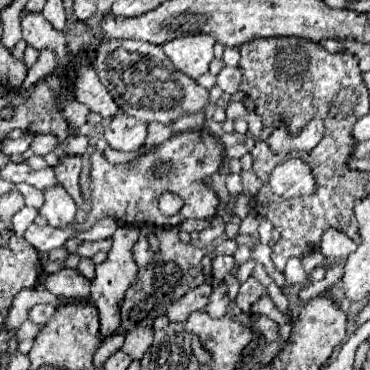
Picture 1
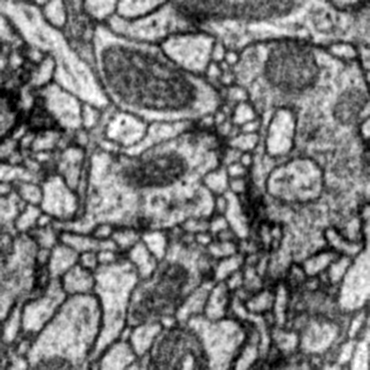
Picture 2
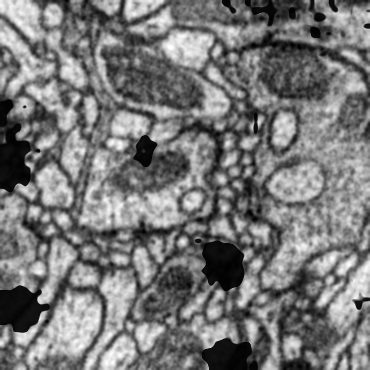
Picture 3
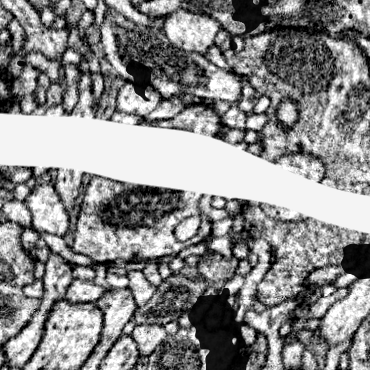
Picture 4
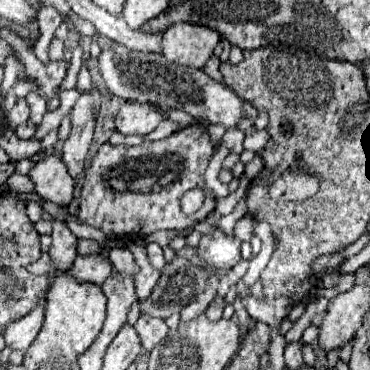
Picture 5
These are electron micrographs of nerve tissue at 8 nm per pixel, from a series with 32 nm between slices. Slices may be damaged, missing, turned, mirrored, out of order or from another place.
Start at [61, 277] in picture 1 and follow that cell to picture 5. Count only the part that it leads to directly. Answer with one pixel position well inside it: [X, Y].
[95, 269]

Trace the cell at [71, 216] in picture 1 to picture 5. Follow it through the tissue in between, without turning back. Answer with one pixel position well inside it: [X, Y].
[50, 176]

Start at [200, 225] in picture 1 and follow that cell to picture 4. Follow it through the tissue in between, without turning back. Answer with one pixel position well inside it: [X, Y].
[200, 250]

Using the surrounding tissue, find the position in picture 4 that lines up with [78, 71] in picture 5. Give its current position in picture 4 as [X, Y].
[83, 43]

